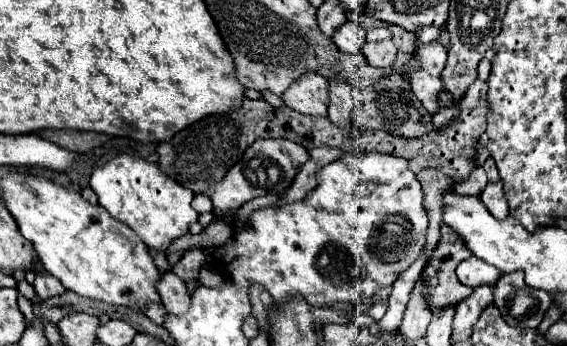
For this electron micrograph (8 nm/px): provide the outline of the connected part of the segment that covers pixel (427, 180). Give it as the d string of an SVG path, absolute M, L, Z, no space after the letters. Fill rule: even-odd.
M422 170L416 174L416 180L420 182L422 190L424 190L424 206L426 206L426 214L430 218L428 224L428 234L426 234L426 246L424 246L424 254L426 260L430 260L430 254L434 252L434 248L440 242L440 222L442 222L442 194L446 190L452 190L454 182L450 182L450 178L446 178L446 174L442 174L440 170Z

